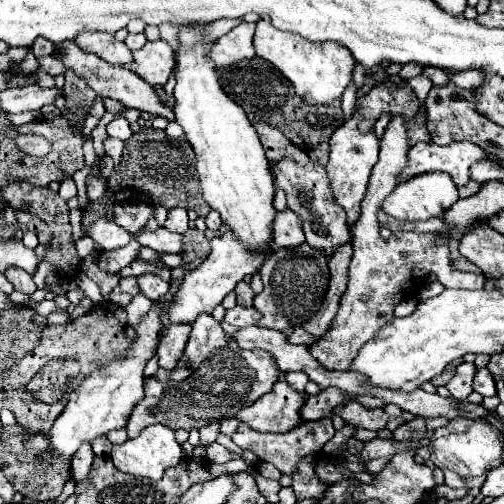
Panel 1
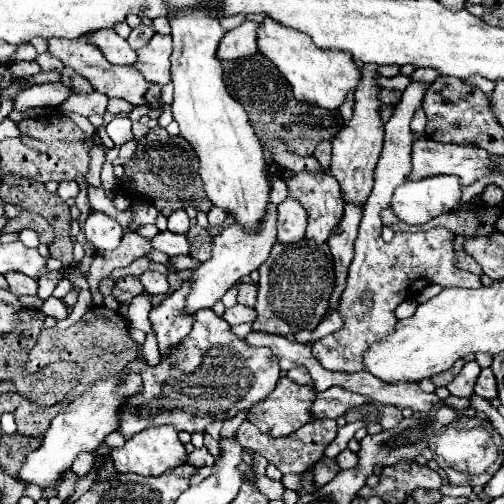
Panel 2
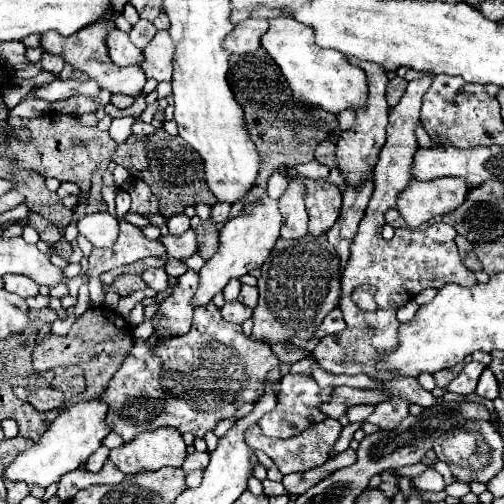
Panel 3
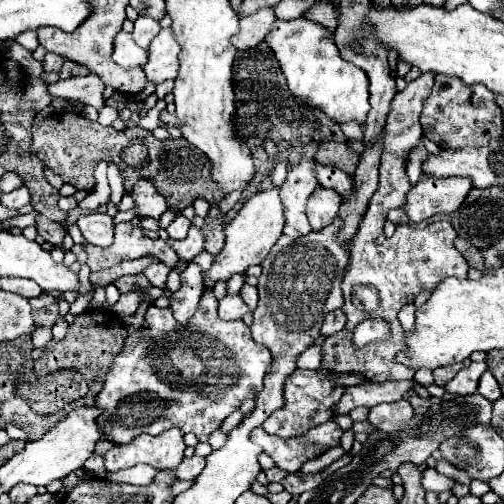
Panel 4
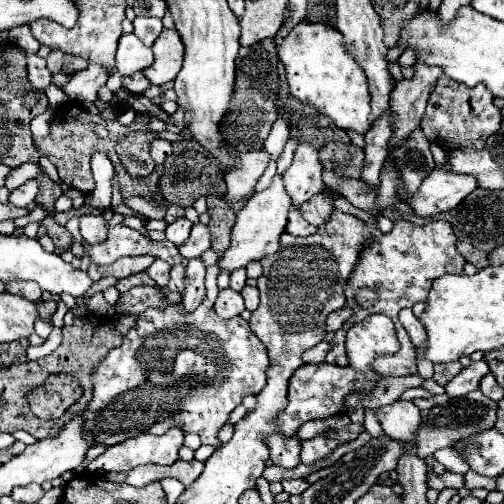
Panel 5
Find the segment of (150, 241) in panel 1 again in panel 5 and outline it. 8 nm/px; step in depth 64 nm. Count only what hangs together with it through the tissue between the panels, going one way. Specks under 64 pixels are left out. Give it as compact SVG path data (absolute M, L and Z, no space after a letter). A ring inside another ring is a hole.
M194 224L190 238L178 246L178 252L182 254L182 258L190 260L190 258L198 258L202 252L206 252L210 248L210 230L204 224Z

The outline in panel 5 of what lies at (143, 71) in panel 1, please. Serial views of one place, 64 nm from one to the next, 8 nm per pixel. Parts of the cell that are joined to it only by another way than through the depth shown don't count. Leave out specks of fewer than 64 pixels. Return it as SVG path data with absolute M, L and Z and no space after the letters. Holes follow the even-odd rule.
M162 30L152 46L152 52L154 52L154 64L144 70L144 76L150 80L150 84L162 86L168 80L174 80L182 68L182 56L184 56L184 44L178 32Z

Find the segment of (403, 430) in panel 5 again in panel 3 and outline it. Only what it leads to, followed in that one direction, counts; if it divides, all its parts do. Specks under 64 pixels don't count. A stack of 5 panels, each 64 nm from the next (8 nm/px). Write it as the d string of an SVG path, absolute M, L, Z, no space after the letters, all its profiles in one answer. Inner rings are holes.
M386 400L376 406L376 410L368 416L370 424L380 426L382 430L396 428L408 416L408 402L404 400Z

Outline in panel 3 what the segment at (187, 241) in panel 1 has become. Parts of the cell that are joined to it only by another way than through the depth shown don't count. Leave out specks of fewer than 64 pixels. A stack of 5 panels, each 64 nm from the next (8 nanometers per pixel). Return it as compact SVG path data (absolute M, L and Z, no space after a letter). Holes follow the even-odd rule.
M212 220L202 222L200 228L194 230L196 232L196 244L198 244L198 254L206 260L210 260L214 256L214 252L218 250L218 230L212 224Z

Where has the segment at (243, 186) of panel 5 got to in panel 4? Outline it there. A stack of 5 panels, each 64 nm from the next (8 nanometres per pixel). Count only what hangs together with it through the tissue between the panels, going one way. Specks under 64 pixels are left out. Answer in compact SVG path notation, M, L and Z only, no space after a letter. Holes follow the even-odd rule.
M236 190L236 192L232 192L230 196L226 196L226 198L222 198L220 202L218 202L218 210L222 212L222 214L226 214L228 210L232 210L232 206L240 200L240 196L242 196L242 192L244 190Z

